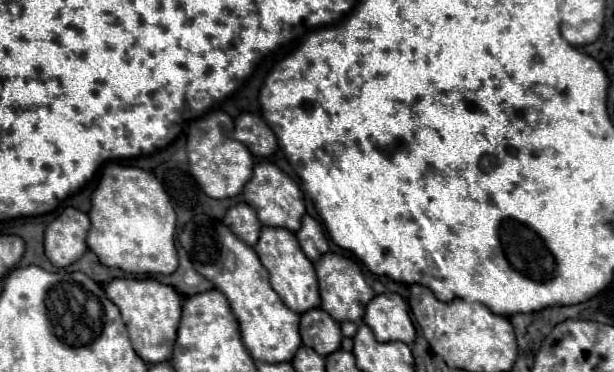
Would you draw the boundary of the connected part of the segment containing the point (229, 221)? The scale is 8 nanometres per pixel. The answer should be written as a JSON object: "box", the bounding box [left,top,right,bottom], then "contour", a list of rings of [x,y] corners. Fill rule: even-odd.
{"box":[223,203,261,245],"contour":[[[237,203],[233,205],[223,223],[239,237],[243,239],[247,245],[255,245],[259,239],[259,231],[261,231],[261,223],[253,211],[253,207],[249,207],[247,203]]]}

